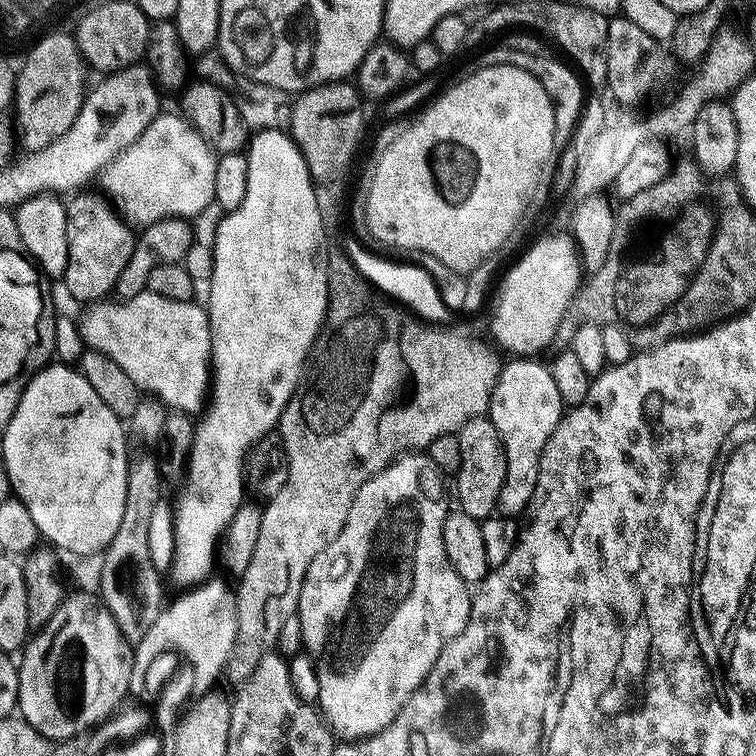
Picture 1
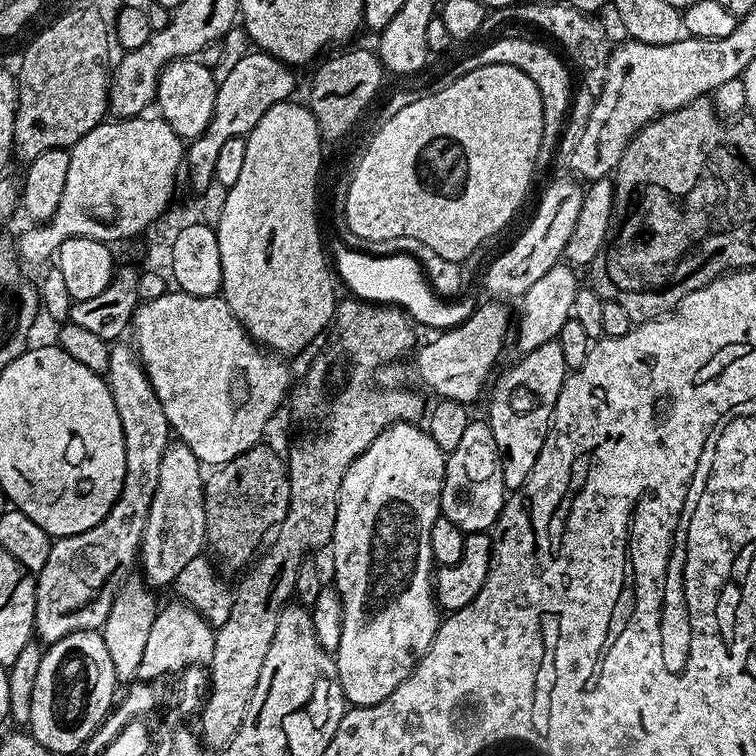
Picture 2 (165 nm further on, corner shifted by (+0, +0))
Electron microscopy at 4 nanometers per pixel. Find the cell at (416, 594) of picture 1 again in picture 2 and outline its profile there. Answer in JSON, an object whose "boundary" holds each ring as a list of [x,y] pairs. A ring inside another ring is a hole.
{"boundary":[[[419,423],[391,424],[386,431],[378,434],[378,438],[374,438],[374,442],[370,442],[370,446],[354,461],[350,470],[346,470],[346,478],[342,478],[340,501],[338,501],[338,510],[336,511],[336,525],[332,531],[330,549],[332,548],[332,568],[336,571],[334,587],[339,592],[341,602],[341,640],[339,648],[334,653],[334,659],[336,661],[336,671],[340,677],[340,685],[349,705],[376,704],[381,698],[389,696],[412,673],[414,665],[419,662],[420,657],[426,654],[428,641],[432,640],[436,633],[438,601],[435,591],[430,590],[428,528],[441,515],[440,491],[443,488],[445,459],[446,453],[439,448],[431,434]]]}

